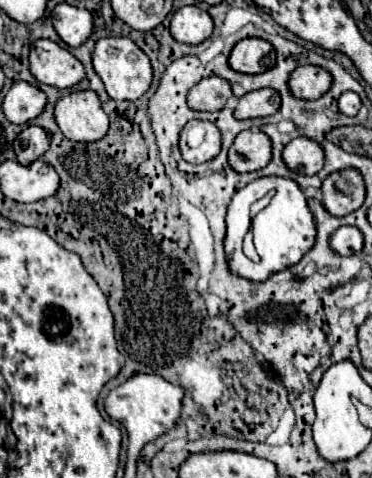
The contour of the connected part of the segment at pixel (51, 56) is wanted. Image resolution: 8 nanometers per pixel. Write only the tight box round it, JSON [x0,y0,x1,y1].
[29,40,85,90]

